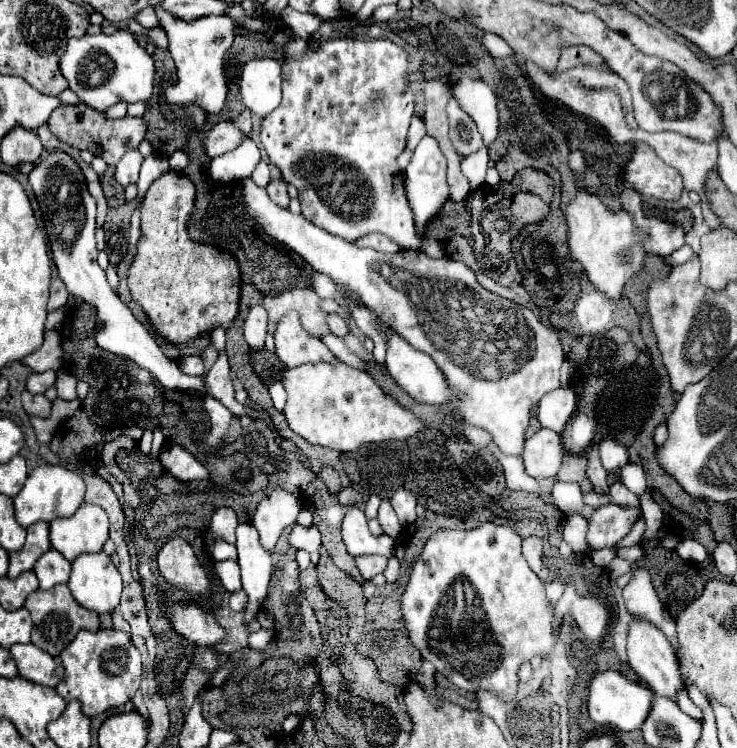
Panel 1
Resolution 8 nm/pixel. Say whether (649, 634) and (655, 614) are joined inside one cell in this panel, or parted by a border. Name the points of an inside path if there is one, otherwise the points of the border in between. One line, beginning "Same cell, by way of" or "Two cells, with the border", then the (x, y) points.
Two cells, with the border (632, 618), (648, 621), (655, 625), (657, 629), (660, 629), (661, 633), (669, 640), (673, 653), (678, 658)

